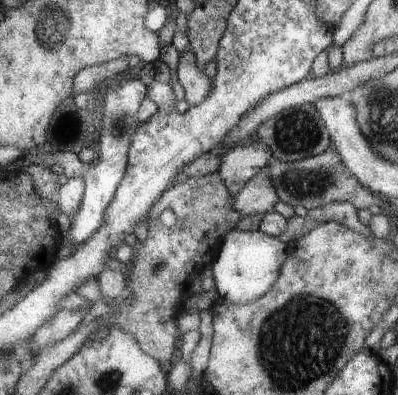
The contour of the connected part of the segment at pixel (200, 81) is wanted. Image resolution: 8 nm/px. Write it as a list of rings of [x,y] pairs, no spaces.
[[[193,50],[184,51],[179,56],[176,78],[184,90],[185,99],[193,106],[202,104],[213,90],[213,80],[198,70],[196,55]]]

